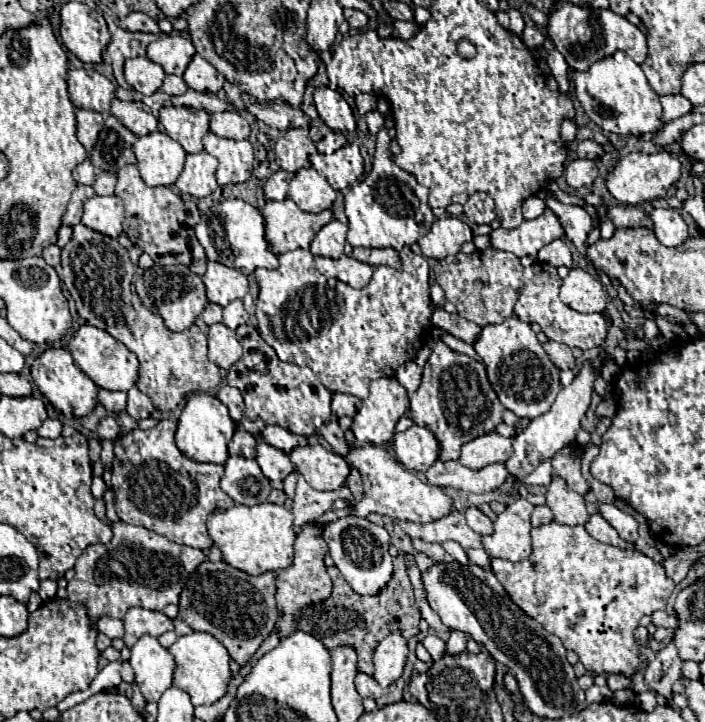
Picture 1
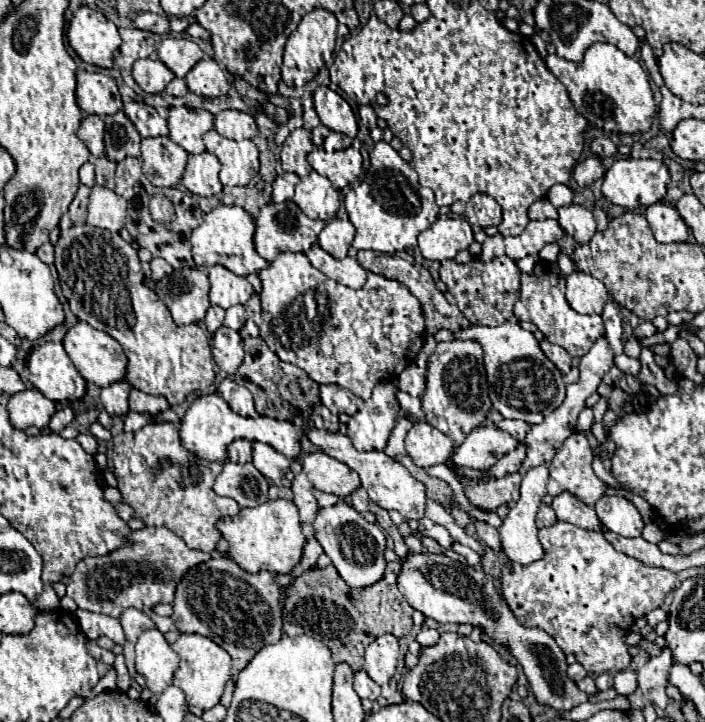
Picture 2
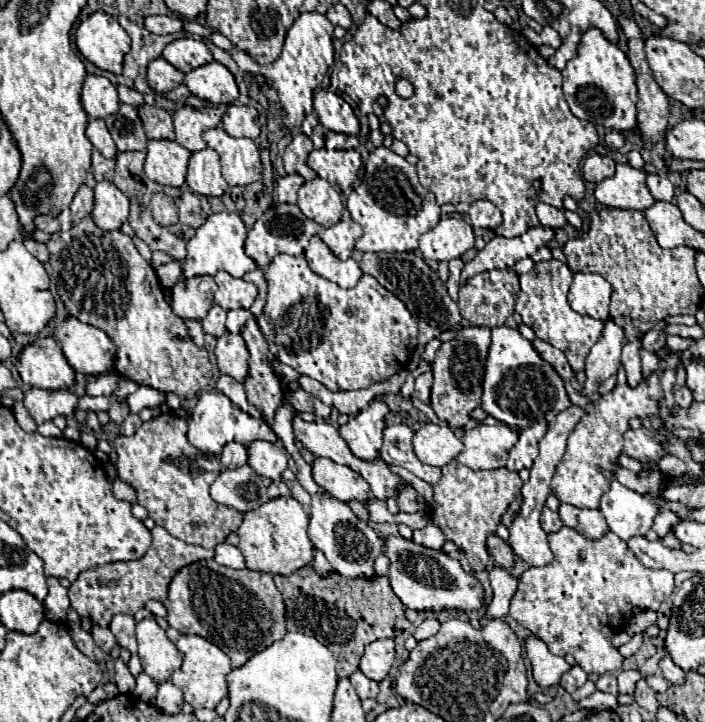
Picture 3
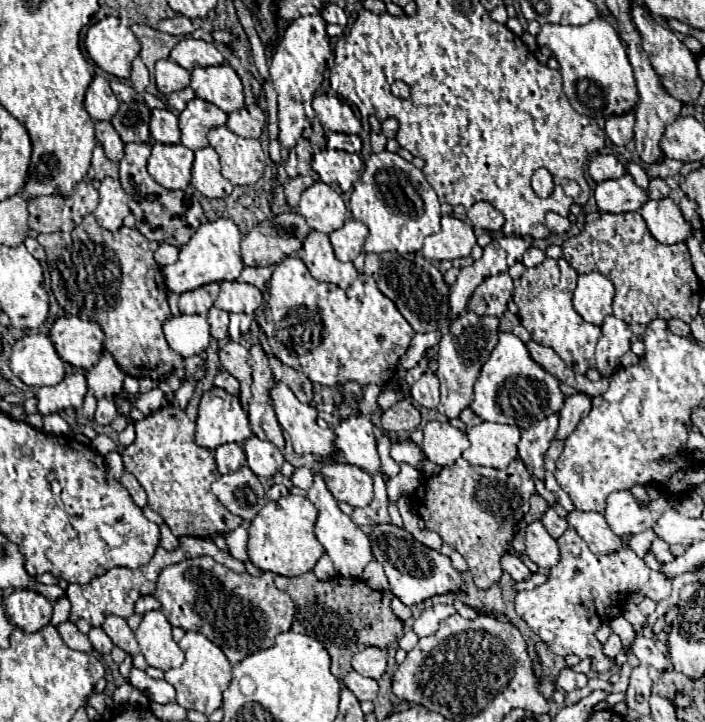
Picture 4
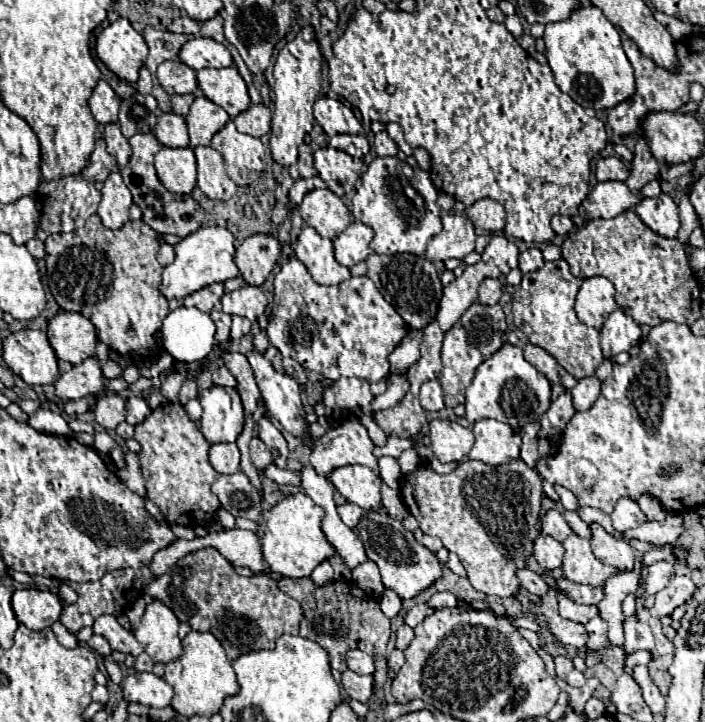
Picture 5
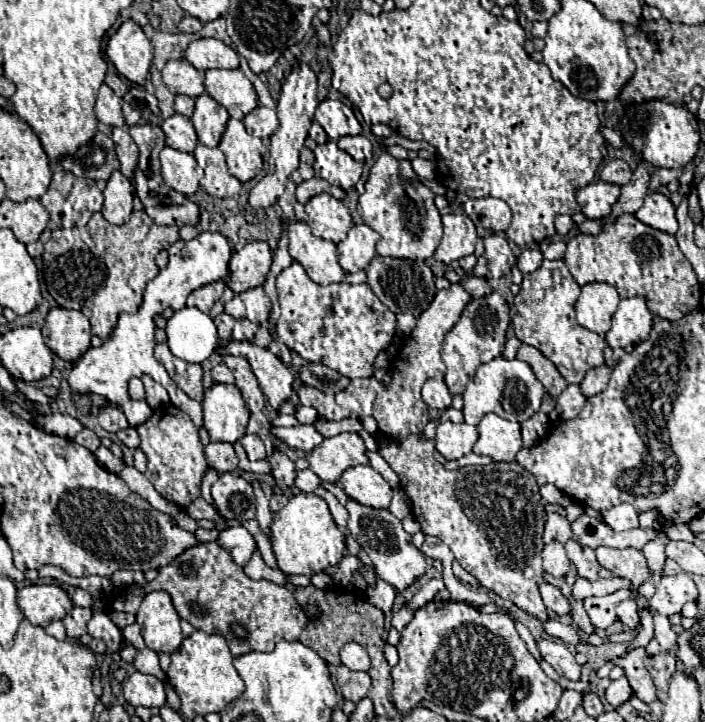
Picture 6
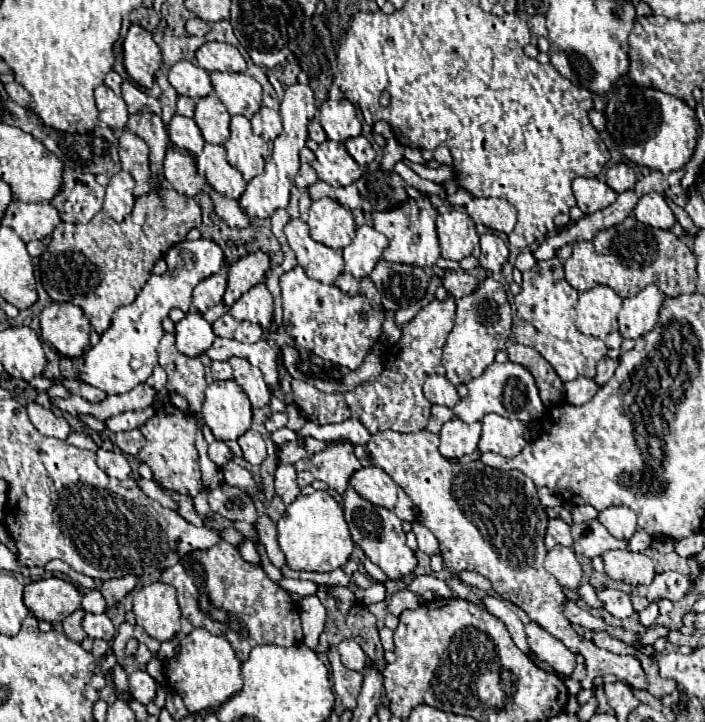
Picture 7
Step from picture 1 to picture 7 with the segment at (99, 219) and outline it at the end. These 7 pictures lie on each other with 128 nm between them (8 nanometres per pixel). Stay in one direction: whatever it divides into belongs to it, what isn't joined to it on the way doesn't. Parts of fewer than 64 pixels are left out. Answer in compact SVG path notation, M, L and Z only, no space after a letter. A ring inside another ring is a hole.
M120 170L110 178L110 184L106 186L106 198L104 198L104 212L116 220L122 222L134 206L134 196L132 196L134 180L128 172Z

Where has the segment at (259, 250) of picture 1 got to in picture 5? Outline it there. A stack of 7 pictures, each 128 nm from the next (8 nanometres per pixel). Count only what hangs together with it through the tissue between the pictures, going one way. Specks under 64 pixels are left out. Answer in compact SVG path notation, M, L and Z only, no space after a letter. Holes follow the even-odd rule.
M220 226L200 228L198 232L186 236L176 246L176 260L164 268L162 274L162 294L166 298L184 300L188 294L210 286L214 282L226 282L238 276L236 262L234 262L234 234Z

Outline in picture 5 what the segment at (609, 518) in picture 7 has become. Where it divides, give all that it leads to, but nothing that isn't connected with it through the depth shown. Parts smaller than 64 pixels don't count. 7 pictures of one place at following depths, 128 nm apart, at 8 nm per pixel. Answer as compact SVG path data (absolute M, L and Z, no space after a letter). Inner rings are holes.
M555 485L554 487L560 497L561 503L566 510L576 512L576 510L580 508L577 498L574 496L574 494L572 494L572 492L570 492L570 490L559 485ZM620 498L616 502L610 518L612 518L616 532L626 532L626 530L638 528L640 524L646 522L646 514L640 510L640 506L634 500L628 500L628 498Z

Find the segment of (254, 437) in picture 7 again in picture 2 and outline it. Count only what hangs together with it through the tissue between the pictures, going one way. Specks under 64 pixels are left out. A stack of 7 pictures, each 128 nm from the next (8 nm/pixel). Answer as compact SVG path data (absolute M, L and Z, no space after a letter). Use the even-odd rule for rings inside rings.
M254 442L254 466L272 482L280 482L282 476L290 470L290 458L276 452L272 446Z

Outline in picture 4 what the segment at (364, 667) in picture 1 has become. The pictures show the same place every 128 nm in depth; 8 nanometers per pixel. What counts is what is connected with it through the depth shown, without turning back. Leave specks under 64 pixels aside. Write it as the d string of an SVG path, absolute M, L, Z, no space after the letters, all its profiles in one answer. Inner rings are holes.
M314 572L296 578L276 576L276 588L284 590L296 602L296 616L292 630L316 638L332 656L332 674L342 680L352 670L352 656L368 646L386 648L396 640L396 626L400 618L392 612L390 590L372 590L358 578L336 576L332 580L318 580Z

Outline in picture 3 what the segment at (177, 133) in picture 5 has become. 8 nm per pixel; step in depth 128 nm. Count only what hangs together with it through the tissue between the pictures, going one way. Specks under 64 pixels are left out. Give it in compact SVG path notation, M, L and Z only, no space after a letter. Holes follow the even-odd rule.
M142 104L142 106L138 106L138 116L140 116L144 132L150 140L162 140L162 138L174 140L172 116L164 108Z

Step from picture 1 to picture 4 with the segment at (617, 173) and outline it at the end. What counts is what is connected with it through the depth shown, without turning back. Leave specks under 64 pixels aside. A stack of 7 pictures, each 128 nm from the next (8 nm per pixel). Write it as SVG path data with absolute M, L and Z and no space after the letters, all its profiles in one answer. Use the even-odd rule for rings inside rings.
M624 174L616 180L604 180L596 186L596 202L598 210L602 212L634 212L640 210L648 202L648 194L636 186L634 178L630 174Z

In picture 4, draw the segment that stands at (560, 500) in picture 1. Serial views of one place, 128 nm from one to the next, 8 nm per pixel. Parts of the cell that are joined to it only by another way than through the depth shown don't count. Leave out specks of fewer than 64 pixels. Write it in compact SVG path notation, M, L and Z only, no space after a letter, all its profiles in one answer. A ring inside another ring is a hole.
M572 510L572 512L568 512L566 522L572 530L578 532L578 536L582 536L588 542L588 546L594 554L616 552L624 546L624 542L608 528L604 516L598 512Z

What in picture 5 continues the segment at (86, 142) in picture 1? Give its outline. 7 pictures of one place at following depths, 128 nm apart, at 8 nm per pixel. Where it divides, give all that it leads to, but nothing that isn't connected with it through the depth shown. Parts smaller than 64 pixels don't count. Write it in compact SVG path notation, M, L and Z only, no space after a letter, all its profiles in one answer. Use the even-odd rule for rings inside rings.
M106 124L104 126L104 142L106 142L106 150L116 156L118 166L124 168L128 164L128 158L132 154L128 140L122 136L120 128L116 124Z

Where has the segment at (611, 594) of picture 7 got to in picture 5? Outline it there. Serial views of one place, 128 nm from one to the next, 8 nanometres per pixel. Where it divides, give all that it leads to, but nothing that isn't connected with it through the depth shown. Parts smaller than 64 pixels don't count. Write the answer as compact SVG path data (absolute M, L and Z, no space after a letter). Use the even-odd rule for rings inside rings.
M636 618L624 620L624 656L630 656L636 650L650 650L650 654L656 654L654 648L654 636L650 632L650 626L646 622L640 622Z

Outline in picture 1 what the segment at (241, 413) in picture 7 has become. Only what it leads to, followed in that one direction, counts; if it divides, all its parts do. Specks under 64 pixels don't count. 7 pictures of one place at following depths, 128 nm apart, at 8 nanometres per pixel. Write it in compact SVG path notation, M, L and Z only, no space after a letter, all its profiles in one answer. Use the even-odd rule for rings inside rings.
M206 392L194 394L180 418L178 418L178 428L176 428L176 446L184 456L196 462L210 462L210 464L224 464L228 460L228 442L236 430L236 424L228 416L228 408L216 398ZM266 426L266 428L260 432L260 438L262 438L264 442L272 444L272 446L278 448L278 450L284 450L286 454L300 444L300 440L298 440L296 434L284 430L284 428L280 428L280 426Z

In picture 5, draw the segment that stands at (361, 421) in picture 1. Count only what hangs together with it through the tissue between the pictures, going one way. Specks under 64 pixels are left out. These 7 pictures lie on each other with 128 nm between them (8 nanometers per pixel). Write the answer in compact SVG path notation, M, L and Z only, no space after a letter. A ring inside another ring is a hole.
M348 416L312 446L310 464L322 476L328 476L334 468L346 464L364 464L378 476L378 460L372 450L374 444L366 432L366 426L360 418ZM381 479L381 500L382 506L386 508L386 512L394 518L394 520L402 520L404 516L408 516L408 510L402 502L399 489L388 487Z

